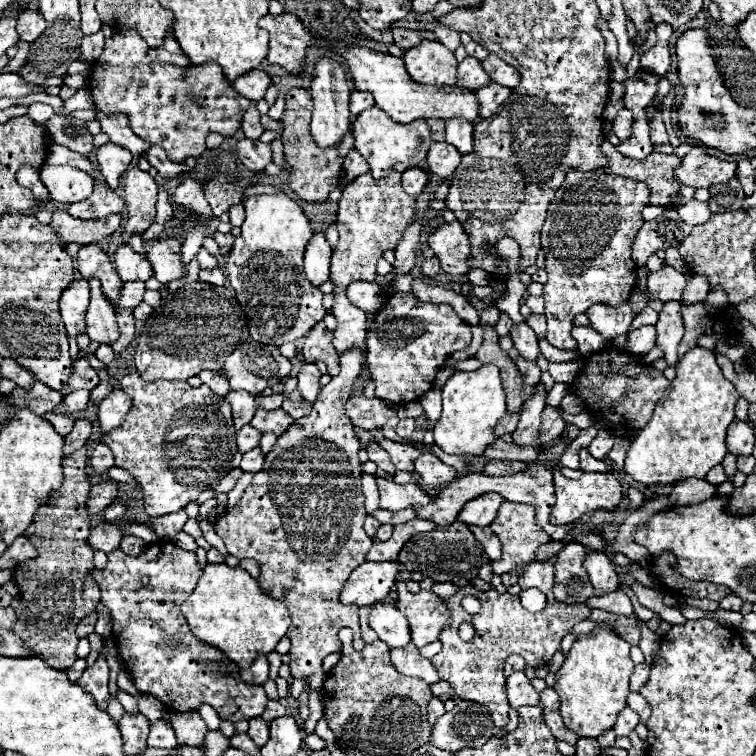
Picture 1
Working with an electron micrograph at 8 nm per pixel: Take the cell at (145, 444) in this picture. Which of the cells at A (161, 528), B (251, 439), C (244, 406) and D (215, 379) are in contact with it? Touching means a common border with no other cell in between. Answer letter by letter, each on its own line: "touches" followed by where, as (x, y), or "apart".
A: touches (168, 512)
B: touches (236, 440)
C: touches (231, 413)
D: touches (213, 390)

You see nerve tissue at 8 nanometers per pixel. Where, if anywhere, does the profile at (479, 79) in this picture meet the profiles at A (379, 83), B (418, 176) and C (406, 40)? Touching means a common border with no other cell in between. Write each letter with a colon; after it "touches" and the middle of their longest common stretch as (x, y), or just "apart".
A: touches (465, 87)
B: apart
C: apart

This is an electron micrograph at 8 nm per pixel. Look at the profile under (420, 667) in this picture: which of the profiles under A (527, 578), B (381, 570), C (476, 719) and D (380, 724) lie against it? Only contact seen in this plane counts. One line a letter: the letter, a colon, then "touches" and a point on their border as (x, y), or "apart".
A: touches (435, 668)
B: apart
C: apart
D: touches (406, 674)

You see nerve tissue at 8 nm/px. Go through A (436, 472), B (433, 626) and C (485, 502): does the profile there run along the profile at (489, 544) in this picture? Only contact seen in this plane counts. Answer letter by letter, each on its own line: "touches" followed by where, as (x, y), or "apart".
A: apart
B: apart
C: touches (479, 525)

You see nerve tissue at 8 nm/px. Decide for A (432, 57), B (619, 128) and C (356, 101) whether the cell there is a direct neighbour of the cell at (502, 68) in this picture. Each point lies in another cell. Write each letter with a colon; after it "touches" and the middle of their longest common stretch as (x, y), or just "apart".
A: apart
B: apart
C: apart

